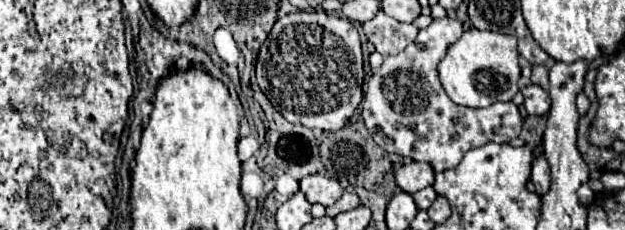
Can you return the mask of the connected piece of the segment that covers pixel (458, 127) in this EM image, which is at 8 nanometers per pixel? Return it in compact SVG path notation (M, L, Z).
M451 18L433 20L427 28L419 30L415 42L411 42L405 50L401 50L395 56L385 56L381 68L375 70L371 80L367 82L367 92L365 92L365 100L363 100L361 114L363 114L363 122L369 130L369 134L373 136L373 140L391 154L429 162L435 172L443 172L447 168L457 166L463 160L463 156L477 146L485 146L489 142L503 144L503 142L517 138L521 132L521 126L523 126L519 108L513 102L505 102L505 104L497 102L487 108L465 108L465 106L459 106L449 100L449 96L445 94L445 90L439 82L437 66L445 58L447 48L453 42L457 42L461 38L461 34L463 34L463 26L459 20L451 20Z

